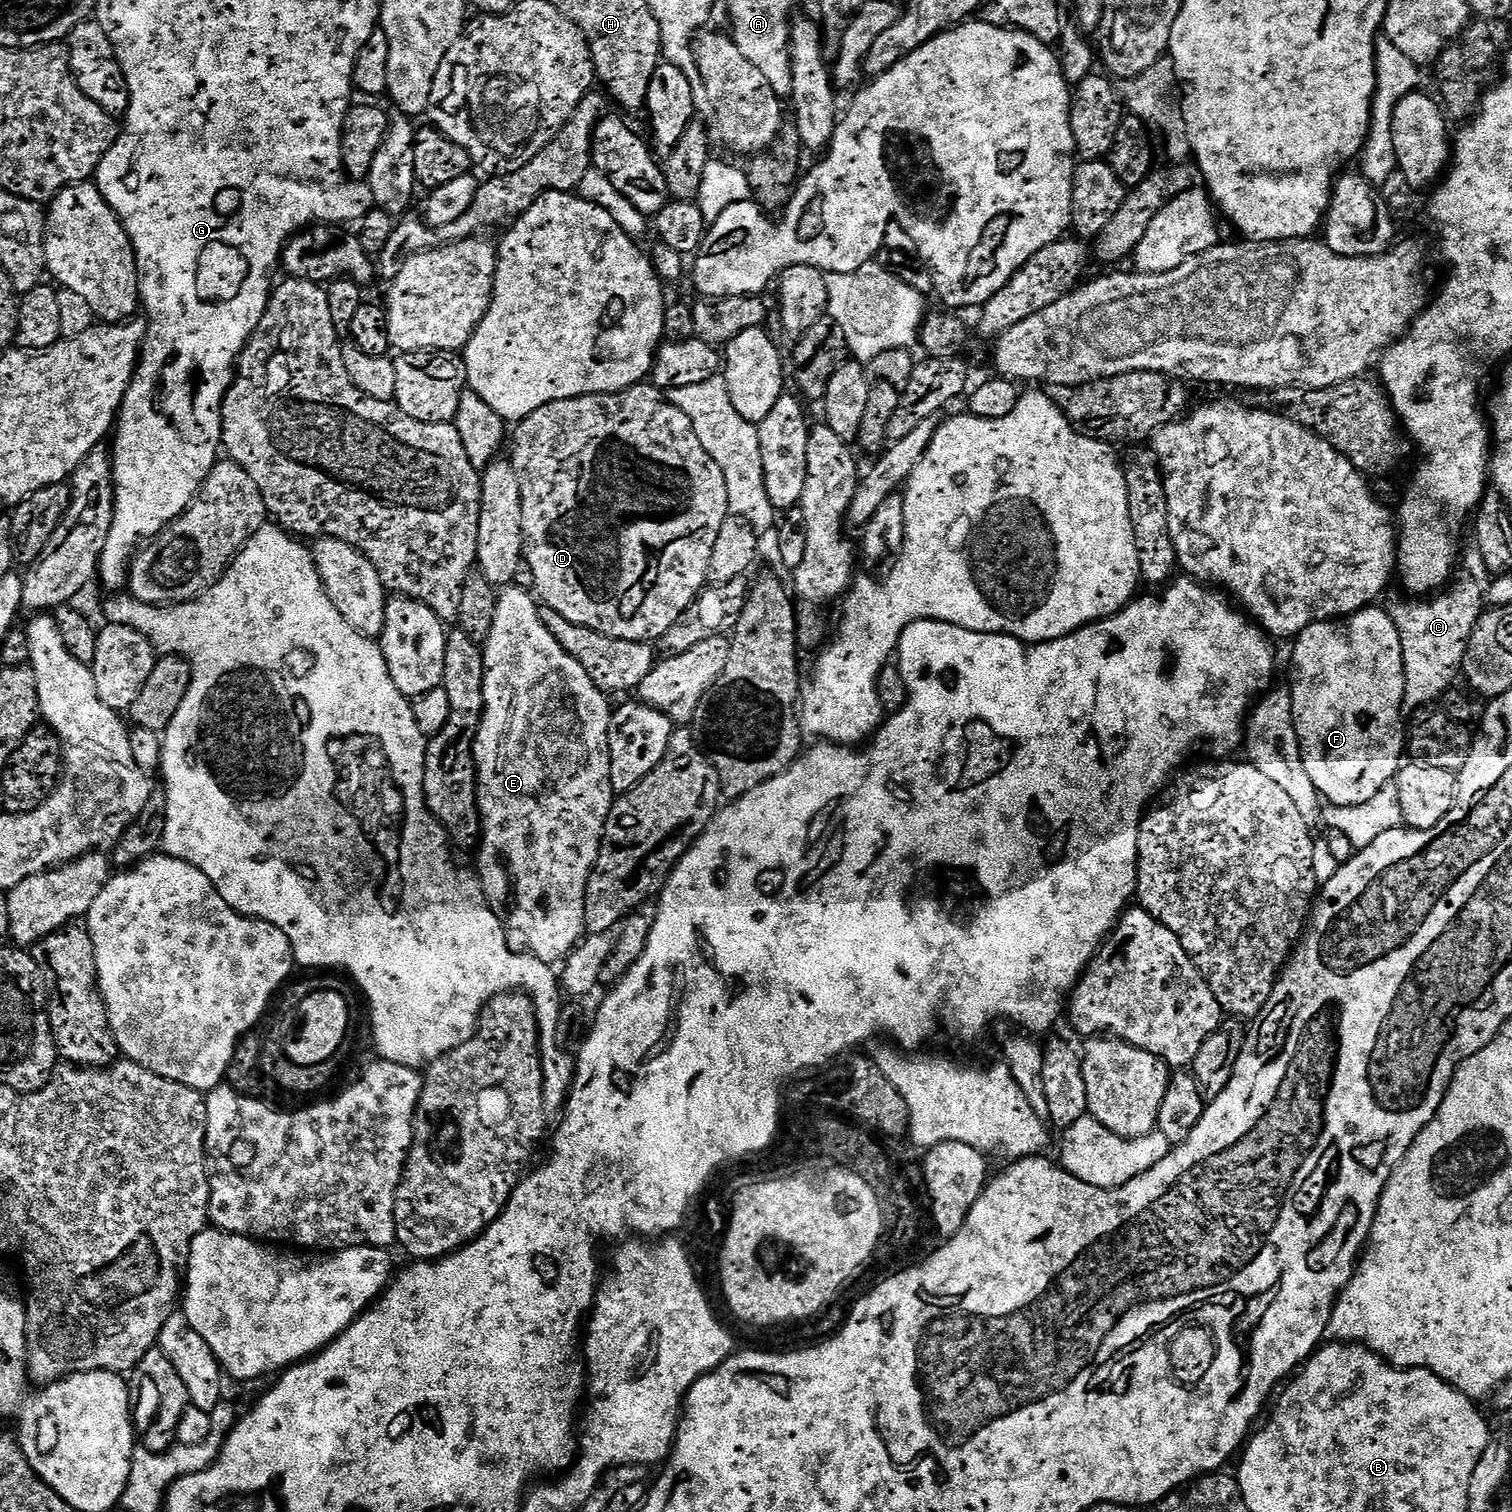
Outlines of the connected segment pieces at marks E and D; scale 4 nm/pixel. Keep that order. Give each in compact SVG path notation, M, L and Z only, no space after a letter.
M505 587L497 595L494 622L490 626L488 639L482 644L484 653L484 713L480 719L480 728L476 732L476 738L472 742L472 756L476 759L476 801L480 811L482 829L478 841L480 861L477 862L475 871L478 873L480 886L484 889L484 897L488 899L488 907L500 917L505 929L511 935L513 932L514 935L521 936L525 946L528 947L525 949L531 955L537 956L539 960L560 962L578 943L584 920L584 891L588 885L588 876L591 874L600 853L600 840L604 837L604 823L614 803L608 758L609 697L598 691L591 678L582 670L580 663L557 642L556 636L549 631L542 619L542 612L537 601L516 587Z
M645 382L621 392L602 392L555 400L534 410L534 414L519 421L515 428L516 433L513 436L511 433L510 436L510 463L520 491L522 560L526 565L526 572L528 568L532 575L532 584L536 587L535 595L539 603L548 612L557 612L571 624L589 628L615 640L659 641L660 636L666 634L666 630L670 630L670 626L678 620L678 614L685 612L705 587L714 538L718 538L722 522L730 516L724 475L698 442L689 419L682 414L682 410L678 410L668 401L667 395L661 389Z

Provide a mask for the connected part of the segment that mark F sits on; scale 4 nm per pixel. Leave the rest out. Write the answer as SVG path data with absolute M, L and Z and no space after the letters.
M1369 606L1360 612L1355 612L1353 616L1347 618L1320 620L1317 624L1312 624L1306 630L1302 630L1300 635L1295 637L1293 644L1296 645L1292 648L1292 697L1290 697L1290 703L1292 705L1294 726L1296 727L1298 742L1300 743L1300 757L1304 763L1306 774L1310 774L1310 782L1314 782L1317 793L1319 793L1328 804L1333 804L1334 806L1362 806L1362 802L1370 802L1370 798L1374 798L1374 794L1378 794L1378 790L1382 790L1386 785L1393 783L1396 773L1399 772L1402 767L1400 755L1403 757L1406 752L1406 736L1402 731L1402 724L1400 728L1400 716L1402 717L1402 709L1404 707L1404 659L1402 658L1402 638L1398 634L1398 626L1394 626L1391 615L1389 615L1385 609L1383 612L1383 610L1380 609L1380 606Z

